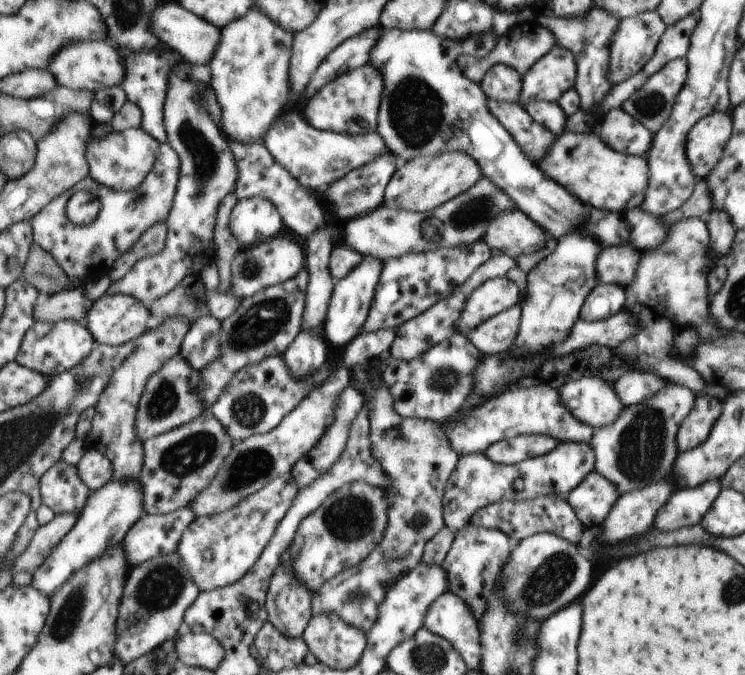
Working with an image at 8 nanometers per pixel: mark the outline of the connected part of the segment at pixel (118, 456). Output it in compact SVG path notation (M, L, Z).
M187 317L166 318L150 332L136 338L135 350L113 373L110 383L102 392L96 404L96 415L92 422L86 444L107 455L114 463L114 478L124 481L139 481L145 468L145 446L138 437L137 416L143 393L146 392L150 378L158 373L166 362L180 354L186 334L190 332L191 322Z

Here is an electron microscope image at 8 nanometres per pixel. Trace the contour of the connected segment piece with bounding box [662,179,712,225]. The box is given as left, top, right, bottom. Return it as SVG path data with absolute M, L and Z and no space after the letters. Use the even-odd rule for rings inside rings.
M703 179L697 180L691 196L671 213L665 213L662 219L669 225L686 218L703 218L712 208L712 192L709 192Z

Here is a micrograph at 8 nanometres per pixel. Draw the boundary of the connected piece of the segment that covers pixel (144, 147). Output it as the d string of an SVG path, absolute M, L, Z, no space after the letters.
M110 129L105 137L93 137L88 143L87 156L90 160L90 175L103 186L116 191L137 189L157 162L160 142L156 141L146 130L129 129L123 132Z

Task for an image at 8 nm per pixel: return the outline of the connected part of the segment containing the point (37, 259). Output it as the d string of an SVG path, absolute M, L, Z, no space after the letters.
M37 242L32 246L23 278L40 292L42 298L68 288L69 276L65 269Z

